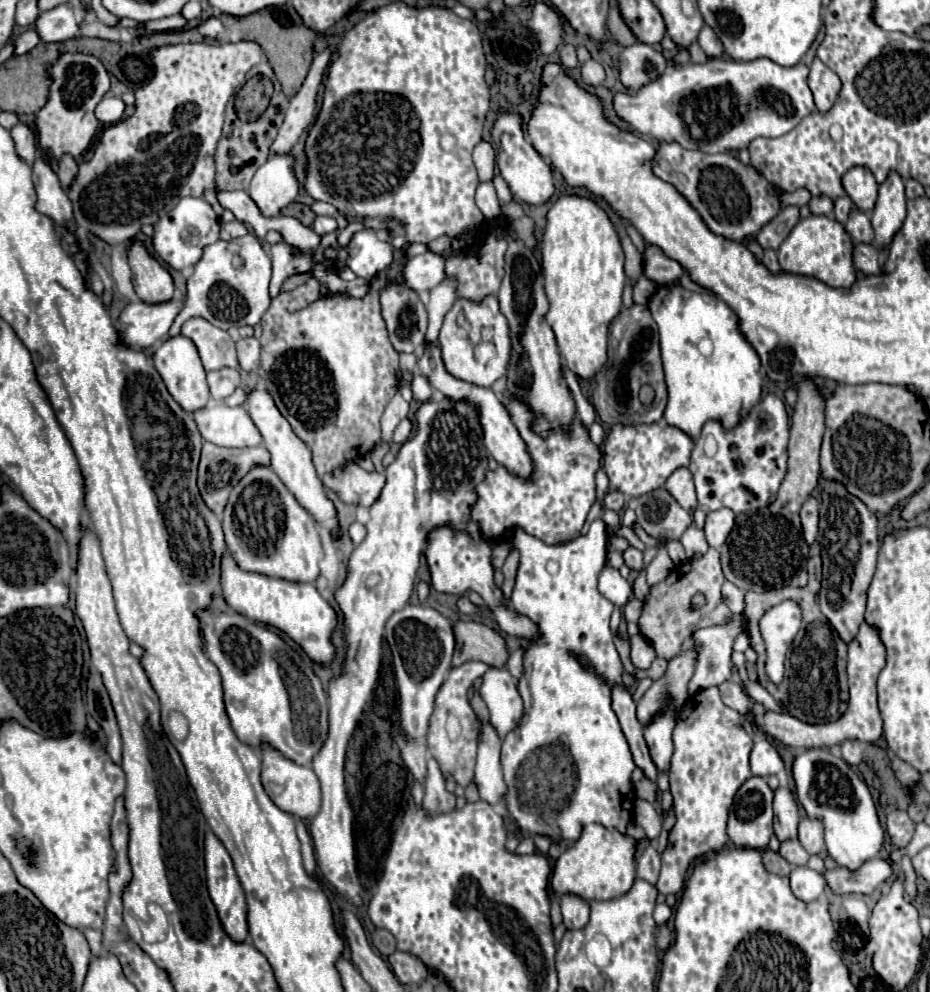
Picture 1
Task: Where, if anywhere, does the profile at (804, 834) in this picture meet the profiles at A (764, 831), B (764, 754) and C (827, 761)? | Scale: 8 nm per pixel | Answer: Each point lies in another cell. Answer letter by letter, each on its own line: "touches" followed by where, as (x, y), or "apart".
A: apart
B: apart
C: touches (823, 830)

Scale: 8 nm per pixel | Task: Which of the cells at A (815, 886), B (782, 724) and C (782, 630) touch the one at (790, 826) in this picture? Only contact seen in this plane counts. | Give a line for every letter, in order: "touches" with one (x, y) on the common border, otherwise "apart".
A: apart
B: apart
C: apart

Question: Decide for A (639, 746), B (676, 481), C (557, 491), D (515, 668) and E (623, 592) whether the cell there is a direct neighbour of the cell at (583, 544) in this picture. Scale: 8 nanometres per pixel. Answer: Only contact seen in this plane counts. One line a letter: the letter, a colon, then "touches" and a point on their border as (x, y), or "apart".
A: touches (619, 723)
B: apart
C: touches (539, 538)
D: touches (522, 662)
E: touches (599, 591)

